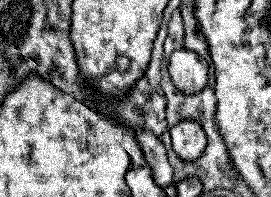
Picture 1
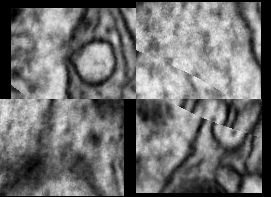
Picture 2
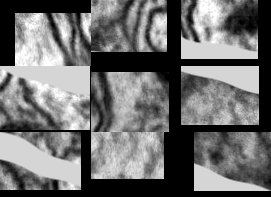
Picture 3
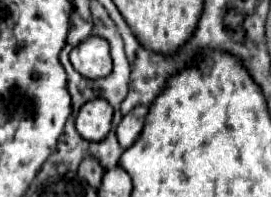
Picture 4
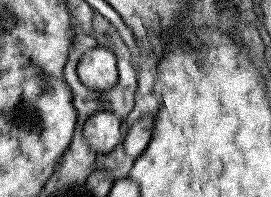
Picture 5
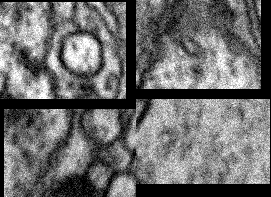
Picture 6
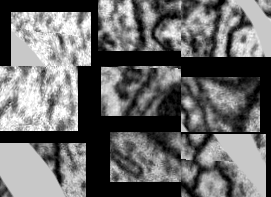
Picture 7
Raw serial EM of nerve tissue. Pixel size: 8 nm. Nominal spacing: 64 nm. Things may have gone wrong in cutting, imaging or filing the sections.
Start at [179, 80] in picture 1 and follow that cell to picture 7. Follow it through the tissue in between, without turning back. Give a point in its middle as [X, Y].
[250, 46]

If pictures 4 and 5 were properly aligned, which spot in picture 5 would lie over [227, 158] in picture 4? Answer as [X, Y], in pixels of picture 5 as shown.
[221, 144]

